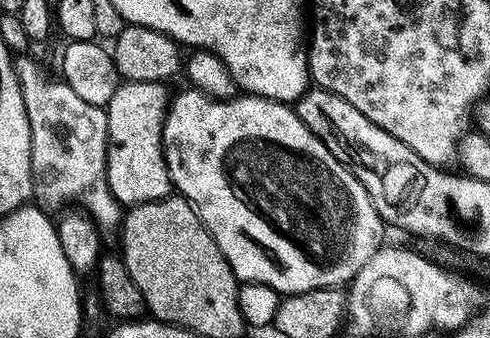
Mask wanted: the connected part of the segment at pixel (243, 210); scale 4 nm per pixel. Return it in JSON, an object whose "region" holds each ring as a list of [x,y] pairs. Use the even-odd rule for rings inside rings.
{"region":[[[193,86],[186,88],[185,92],[180,92],[177,96],[175,93],[168,105],[168,117],[164,119],[164,161],[173,189],[196,208],[206,230],[217,242],[221,254],[233,268],[233,274],[238,281],[265,284],[281,294],[305,292],[315,288],[334,288],[351,282],[358,270],[362,270],[362,266],[366,266],[366,262],[370,262],[372,255],[382,247],[383,240],[380,239],[386,231],[386,225],[381,220],[370,194],[366,194],[362,182],[358,182],[358,178],[350,174],[348,167],[338,162],[338,158],[334,158],[330,150],[326,150],[323,142],[300,121],[296,111],[287,103],[251,94],[240,94],[230,100],[214,100]]]}

